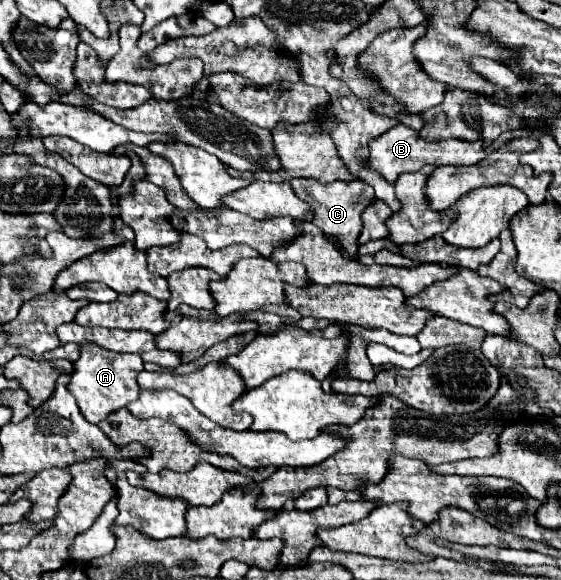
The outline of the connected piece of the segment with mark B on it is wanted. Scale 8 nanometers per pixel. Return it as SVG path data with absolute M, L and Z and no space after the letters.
M403 124L391 128L389 132L385 132L383 136L379 136L377 140L373 140L369 144L371 150L371 158L365 162L369 168L377 170L385 180L395 182L403 172L417 172L419 168L431 164L431 166L469 166L469 164L477 164L483 156L483 140L475 140L475 142L465 142L465 140L455 140L455 138L447 138L447 140L439 140L439 142L427 142L419 136L417 130L407 128Z

